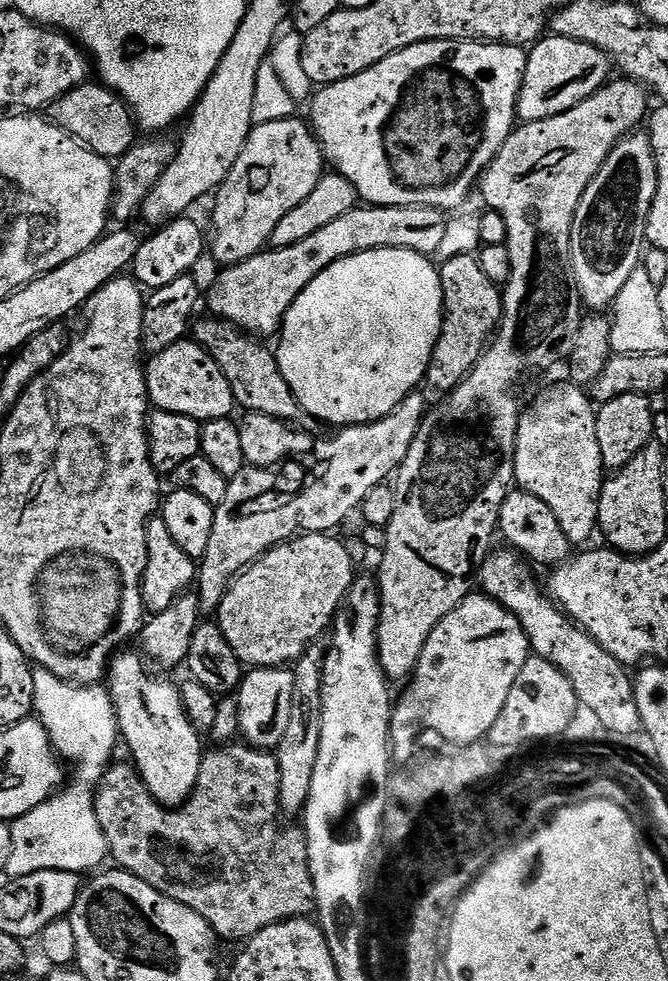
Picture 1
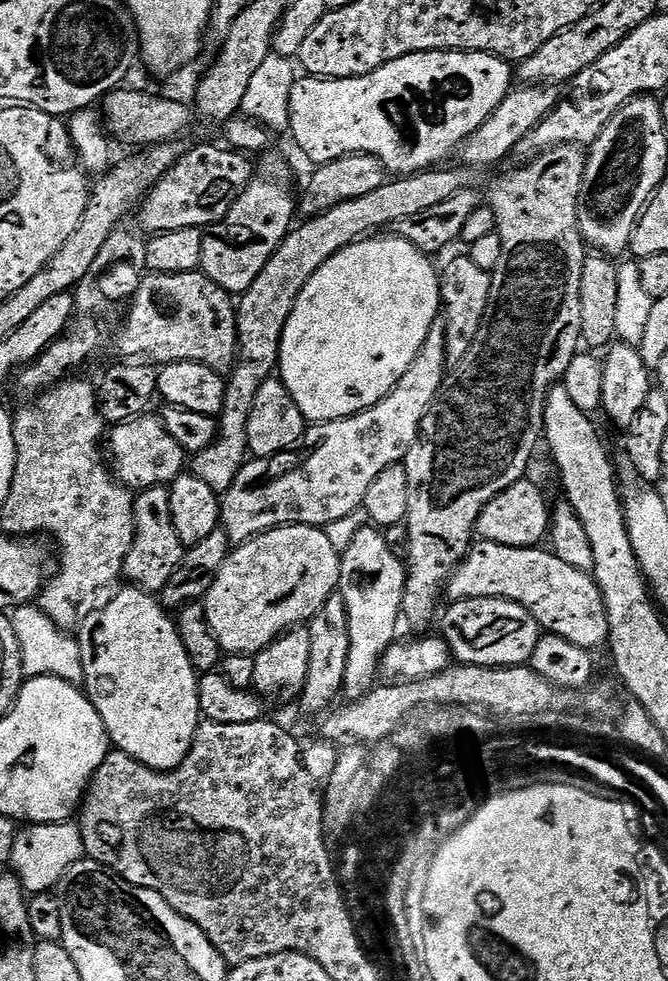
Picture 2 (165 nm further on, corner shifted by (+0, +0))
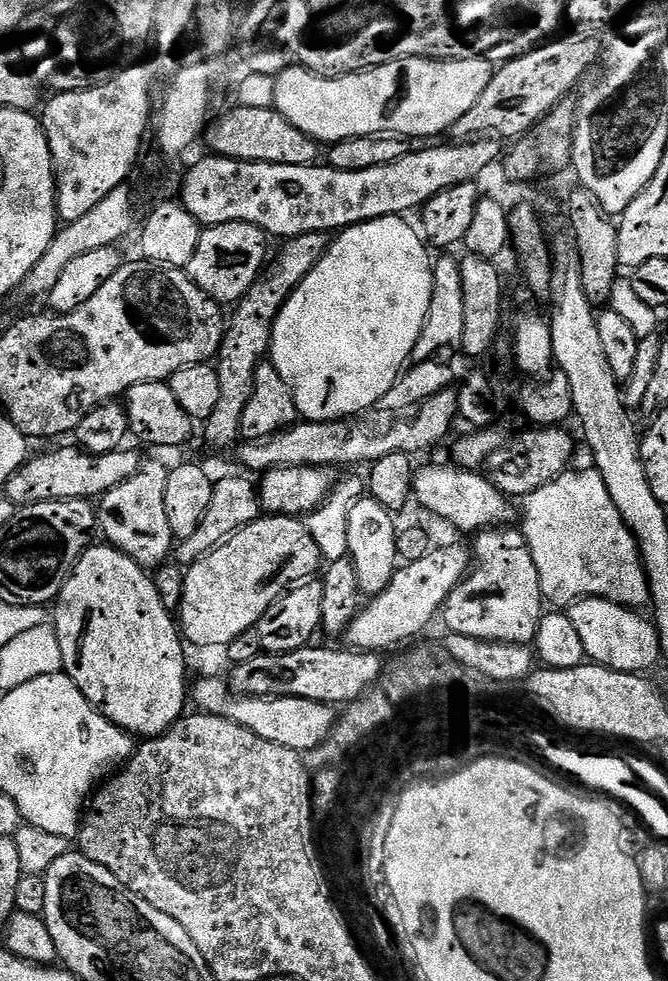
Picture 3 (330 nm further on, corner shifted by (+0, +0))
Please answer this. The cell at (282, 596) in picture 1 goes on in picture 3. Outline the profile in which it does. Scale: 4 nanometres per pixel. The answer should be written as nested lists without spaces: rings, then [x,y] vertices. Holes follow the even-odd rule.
[[[261,515],[185,571],[184,594],[178,609],[183,639],[200,648],[223,649],[242,633],[253,631],[274,601],[289,588],[311,581],[321,568],[318,542],[310,538],[303,519]]]

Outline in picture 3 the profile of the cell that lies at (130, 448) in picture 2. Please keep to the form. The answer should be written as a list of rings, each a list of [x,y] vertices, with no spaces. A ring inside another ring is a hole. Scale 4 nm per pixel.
[[[76,446],[71,447],[56,448],[53,452],[33,455],[25,460],[22,467],[6,482],[2,489],[3,495],[17,506],[37,504],[43,500],[99,498],[114,490],[114,486],[126,482],[126,478],[133,476],[142,465],[142,458],[138,453],[131,452],[128,446],[101,456],[93,456]]]

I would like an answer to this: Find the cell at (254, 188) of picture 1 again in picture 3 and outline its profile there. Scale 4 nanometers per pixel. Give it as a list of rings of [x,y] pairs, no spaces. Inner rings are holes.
[[[246,222],[213,224],[200,233],[198,250],[187,266],[188,277],[221,306],[235,305],[260,279],[266,268],[270,237]]]

